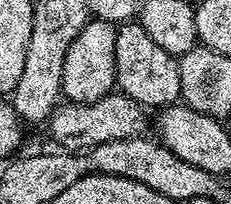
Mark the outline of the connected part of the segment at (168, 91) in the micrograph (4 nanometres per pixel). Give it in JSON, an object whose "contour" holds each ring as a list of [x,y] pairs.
{"contour":[[[126,22],[117,25],[115,34],[115,74],[116,87],[127,98],[146,109],[160,110],[176,104],[181,100],[181,87],[179,86],[178,57],[167,54],[163,46],[155,41],[143,30],[140,22]]]}

